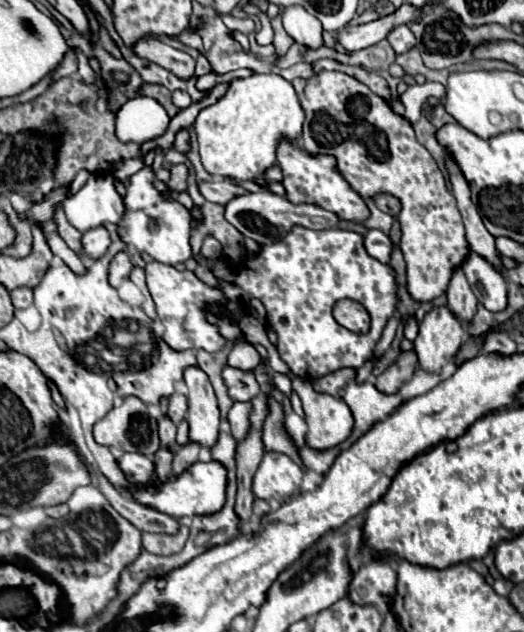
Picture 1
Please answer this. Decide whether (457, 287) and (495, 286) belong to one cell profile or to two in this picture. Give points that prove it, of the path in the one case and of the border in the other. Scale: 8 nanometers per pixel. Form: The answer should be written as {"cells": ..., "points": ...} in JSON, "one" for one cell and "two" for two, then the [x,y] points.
{"cells":"two","points":[[462,265],[464,274],[466,275],[467,281],[469,282],[470,288],[474,291],[474,294],[478,299],[478,303]]}

